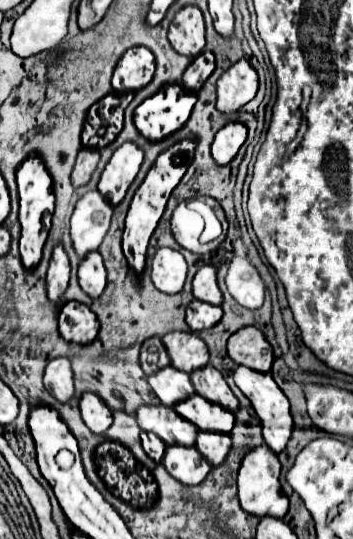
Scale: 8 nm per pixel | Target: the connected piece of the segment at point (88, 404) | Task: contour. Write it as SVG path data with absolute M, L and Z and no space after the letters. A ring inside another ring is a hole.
M83 392L81 394L79 410L81 410L83 422L87 424L87 428L97 432L97 434L103 434L113 422L113 414L111 414L107 402L95 392Z

